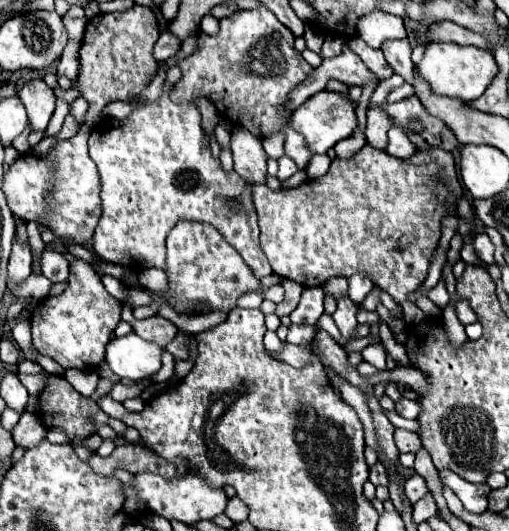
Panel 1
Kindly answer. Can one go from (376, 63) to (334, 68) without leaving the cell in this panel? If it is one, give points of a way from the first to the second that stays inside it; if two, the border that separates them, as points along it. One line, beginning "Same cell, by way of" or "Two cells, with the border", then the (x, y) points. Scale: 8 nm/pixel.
Two cells, with the border (347, 42), (350, 49), (362, 59), (369, 72), (376, 76), (378, 80)

